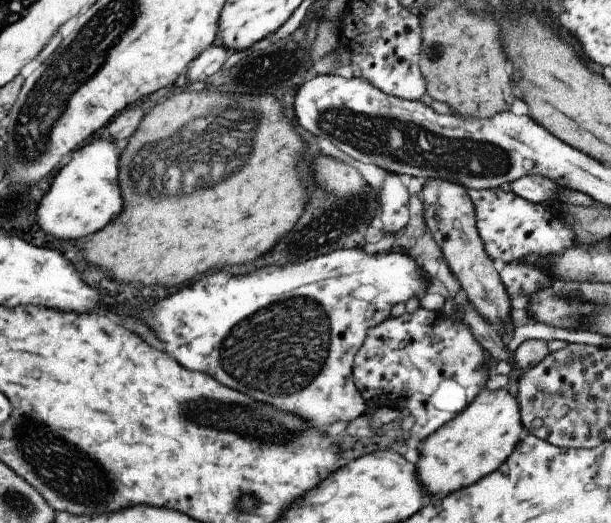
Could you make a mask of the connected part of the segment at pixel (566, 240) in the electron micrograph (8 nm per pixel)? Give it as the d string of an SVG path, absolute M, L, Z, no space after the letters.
M501 187L485 190L467 190L476 215L476 228L484 241L484 250L493 260L501 259L508 264L523 260L531 254L543 258L559 255L574 245L574 233L558 213L549 211L541 204L527 201L513 191L505 192Z

